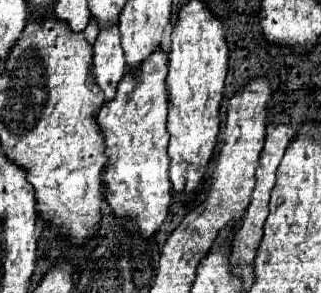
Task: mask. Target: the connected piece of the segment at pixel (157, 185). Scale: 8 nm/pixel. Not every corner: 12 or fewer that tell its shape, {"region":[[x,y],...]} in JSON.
{"region":[[168,53],[96,119],[104,195],[150,239],[168,215]]}

